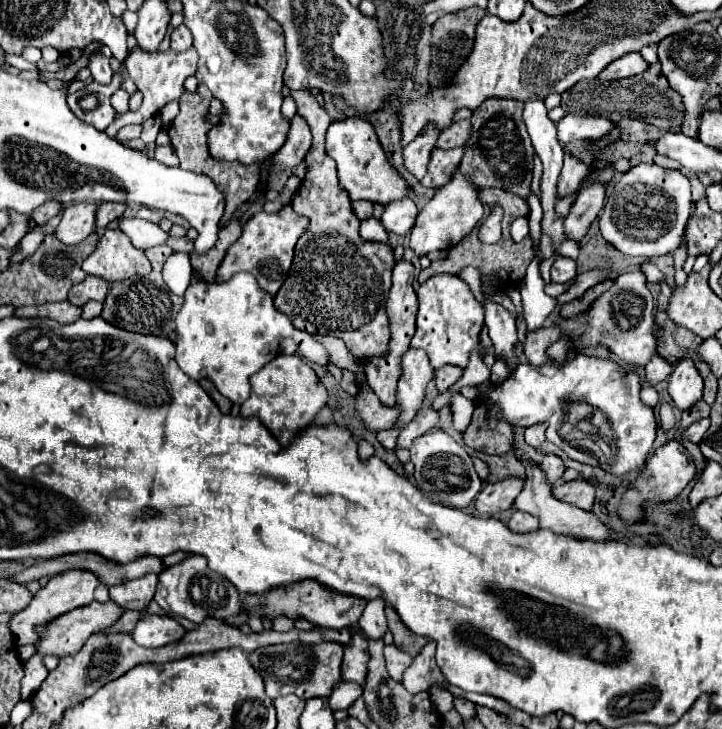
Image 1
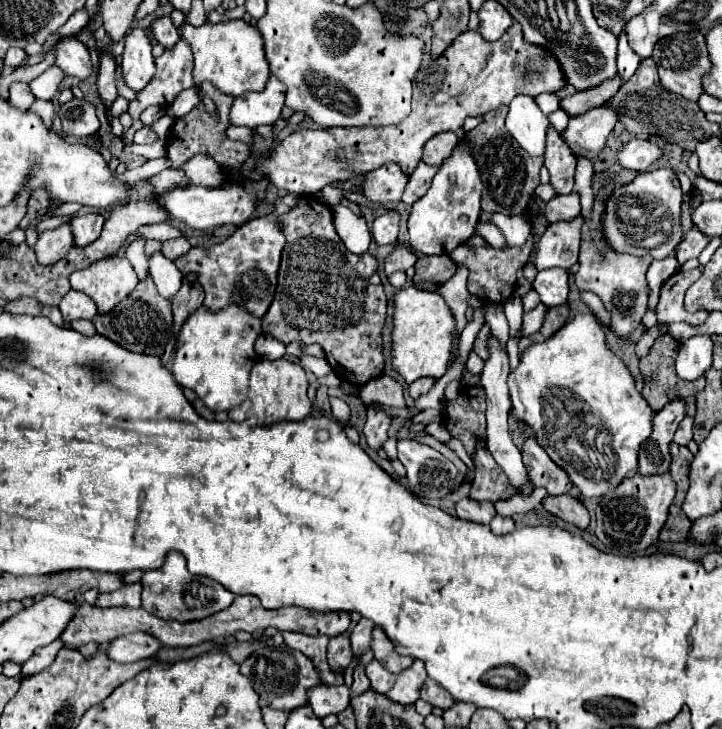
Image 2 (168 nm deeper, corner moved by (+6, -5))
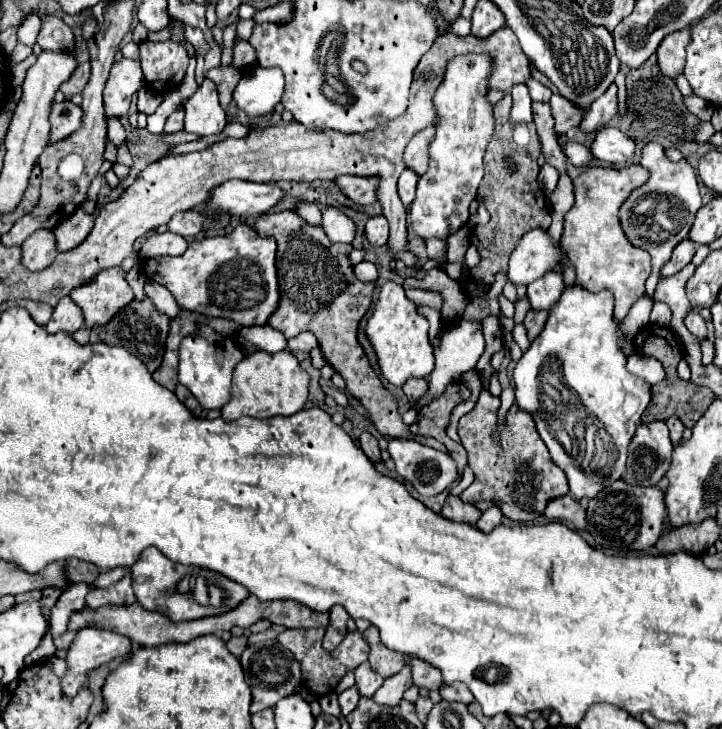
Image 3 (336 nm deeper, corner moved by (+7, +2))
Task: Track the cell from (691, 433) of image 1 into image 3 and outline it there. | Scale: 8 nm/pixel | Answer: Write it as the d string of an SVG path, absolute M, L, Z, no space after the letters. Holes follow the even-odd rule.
M676 416L668 418L668 420L666 420L666 424L668 424L668 430L670 430L670 440L672 440L672 444L678 444L678 442L682 440L684 424L682 424L682 422L680 422L680 418L676 418Z

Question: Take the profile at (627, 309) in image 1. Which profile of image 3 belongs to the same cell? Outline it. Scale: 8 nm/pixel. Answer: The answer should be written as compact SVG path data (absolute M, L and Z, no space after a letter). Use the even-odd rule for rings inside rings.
M632 164L626 168L588 168L572 180L576 202L564 216L560 246L574 264L576 282L588 292L600 292L606 288L612 290L616 298L614 316L618 322L626 318L632 304L644 296L644 282L652 272L648 252L628 242L618 216L624 200L632 190L646 184L648 176L648 170L644 170L640 164Z

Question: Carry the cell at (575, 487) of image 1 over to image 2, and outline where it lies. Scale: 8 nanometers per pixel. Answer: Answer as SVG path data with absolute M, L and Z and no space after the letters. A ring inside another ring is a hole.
M567 493L565 495L557 495L557 497L547 495L543 499L543 507L549 513L557 515L559 519L569 521L569 523L573 523L573 525L577 525L581 529L585 529L589 525L589 511L585 509L585 505L579 499L567 495Z

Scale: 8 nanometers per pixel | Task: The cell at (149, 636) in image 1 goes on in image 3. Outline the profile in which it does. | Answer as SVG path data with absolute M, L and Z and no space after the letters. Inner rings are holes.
M94 624L84 626L82 630L76 632L76 638L72 640L68 654L66 654L66 674L60 678L62 680L62 692L66 698L74 698L80 688L88 686L88 672L114 660L114 658L124 658L128 652L132 652L132 642L126 636L120 636L116 632L110 632L110 628L98 628Z

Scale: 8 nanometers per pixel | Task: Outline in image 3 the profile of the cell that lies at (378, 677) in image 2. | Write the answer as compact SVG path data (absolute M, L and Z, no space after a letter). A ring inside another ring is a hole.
M368 662L360 664L356 670L354 670L354 678L356 678L356 688L358 688L358 694L364 696L364 698L372 698L374 692L382 686L384 678L382 676L376 676L376 672L372 672L372 668L368 668Z

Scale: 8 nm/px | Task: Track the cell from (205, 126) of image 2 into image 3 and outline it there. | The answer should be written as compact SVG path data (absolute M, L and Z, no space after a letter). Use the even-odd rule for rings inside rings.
M232 66L212 68L212 70L206 72L206 78L210 78L216 84L222 108L228 108L228 104L232 100L232 92L234 92L238 80L240 80L240 72L236 68L232 68Z

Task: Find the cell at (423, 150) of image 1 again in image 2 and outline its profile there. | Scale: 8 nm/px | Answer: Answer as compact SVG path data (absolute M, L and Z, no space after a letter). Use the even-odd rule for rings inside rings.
M387 163L369 173L367 181L363 183L363 191L371 201L377 203L399 201L407 183L409 183L409 173L401 171L397 163Z

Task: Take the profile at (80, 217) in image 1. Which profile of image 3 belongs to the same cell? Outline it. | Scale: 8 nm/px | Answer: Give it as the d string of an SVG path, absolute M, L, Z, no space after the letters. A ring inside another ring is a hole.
M48 230L34 232L32 236L28 236L28 240L24 240L20 248L22 248L22 266L30 272L48 268L48 264L52 264L52 260L58 256L56 242L52 240L52 232Z

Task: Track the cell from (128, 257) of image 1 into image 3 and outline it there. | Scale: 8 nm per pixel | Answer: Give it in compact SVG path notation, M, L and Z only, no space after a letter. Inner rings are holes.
M116 266L108 272L100 272L92 284L80 286L80 290L72 290L72 302L82 310L86 328L106 326L126 304L134 300L132 288L126 282L126 272Z

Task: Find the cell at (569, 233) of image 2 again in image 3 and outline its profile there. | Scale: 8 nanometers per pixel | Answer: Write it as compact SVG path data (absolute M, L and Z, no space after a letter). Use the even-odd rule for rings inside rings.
M532 230L528 232L516 250L510 256L510 266L508 266L508 280L514 286L528 286L532 280L540 278L546 274L552 266L558 264L562 248L554 246L548 232Z

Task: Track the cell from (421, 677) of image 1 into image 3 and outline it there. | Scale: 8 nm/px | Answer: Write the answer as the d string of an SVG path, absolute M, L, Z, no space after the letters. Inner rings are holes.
M404 666L396 676L384 680L384 684L380 686L380 690L372 700L376 700L376 704L382 704L382 706L398 706L402 700L402 694L410 686L412 686L412 674L410 674L410 668Z

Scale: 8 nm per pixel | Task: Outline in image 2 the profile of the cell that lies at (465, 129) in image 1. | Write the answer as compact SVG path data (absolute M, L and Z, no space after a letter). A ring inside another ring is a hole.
M445 131L445 133L431 137L423 149L423 161L429 165L441 165L457 147L457 141L459 137L453 131Z

